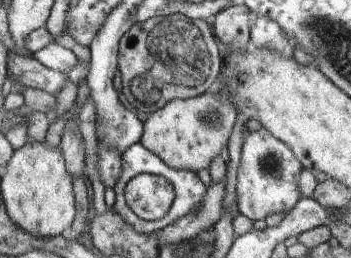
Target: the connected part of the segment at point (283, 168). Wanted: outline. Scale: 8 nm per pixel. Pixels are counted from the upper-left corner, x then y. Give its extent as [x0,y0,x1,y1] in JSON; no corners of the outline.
[236,127,303,222]

